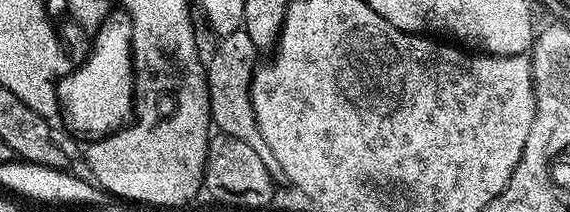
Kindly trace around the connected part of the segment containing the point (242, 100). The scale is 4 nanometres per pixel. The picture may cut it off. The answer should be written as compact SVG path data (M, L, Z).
M241 28L223 35L217 42L220 43L217 44L212 59L207 59L206 62L212 126L221 134L250 144L250 148L254 148L254 152L258 152L262 164L266 164L266 172L270 172L273 183L287 183L286 172L282 172L282 164L278 164L273 149L266 144L265 137L258 130L258 120L254 116L252 77L258 65L258 51L254 40L250 40L250 32Z

